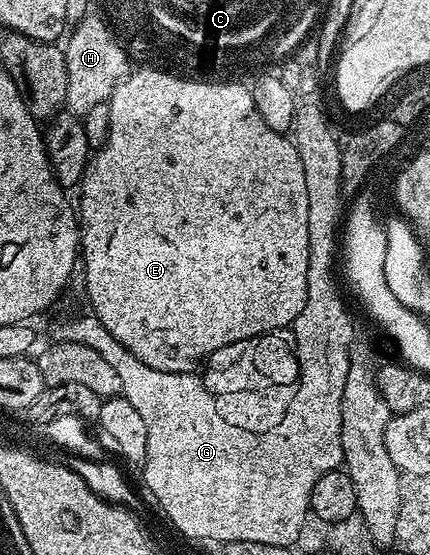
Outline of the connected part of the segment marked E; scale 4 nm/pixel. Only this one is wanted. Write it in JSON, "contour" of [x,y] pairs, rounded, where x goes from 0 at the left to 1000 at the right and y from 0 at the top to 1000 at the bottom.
{"contour":[[[356,121],[314,123],[295,132],[288,144],[265,160],[256,175],[251,195],[256,200],[256,241],[244,261],[226,270],[209,285],[209,295],[200,301],[200,314],[191,319],[186,346],[191,346],[191,377],[186,369],[186,485],[200,490],[200,535],[209,541],[216,569],[233,575],[233,582],[326,654],[344,654],[363,668],[400,668],[402,672],[437,672],[453,661],[467,659],[481,643],[488,643],[512,625],[530,625],[530,618],[549,618],[558,611],[586,611],[607,600],[642,600],[681,587],[688,568],[707,560],[707,546],[716,532],[716,337],[707,337],[707,294],[698,294],[698,279],[681,252],[667,241],[633,236],[614,214],[605,214],[605,200],[595,200],[591,169],[581,160],[567,164],[558,159],[537,159],[519,146],[509,155],[447,153],[409,142],[409,135],[395,135],[381,126]]]}

